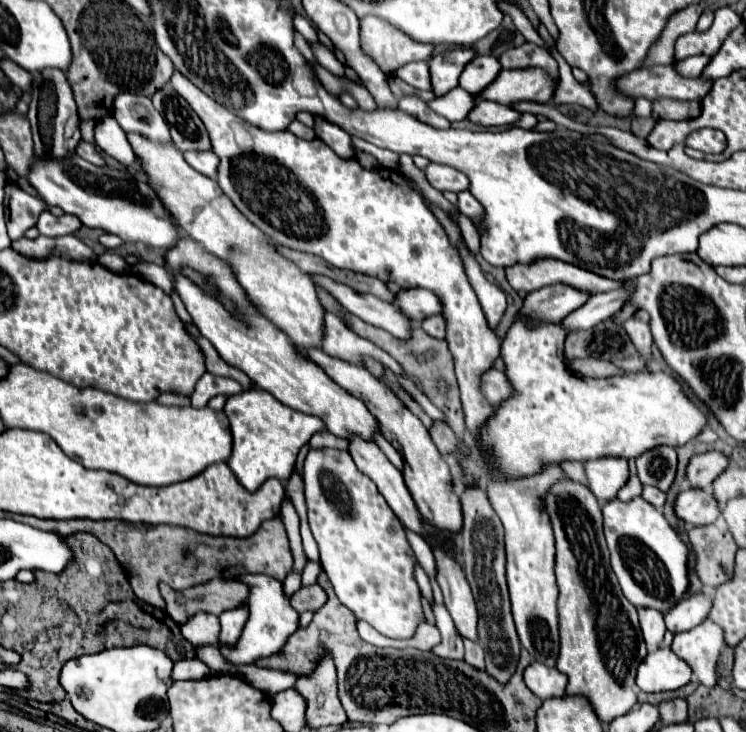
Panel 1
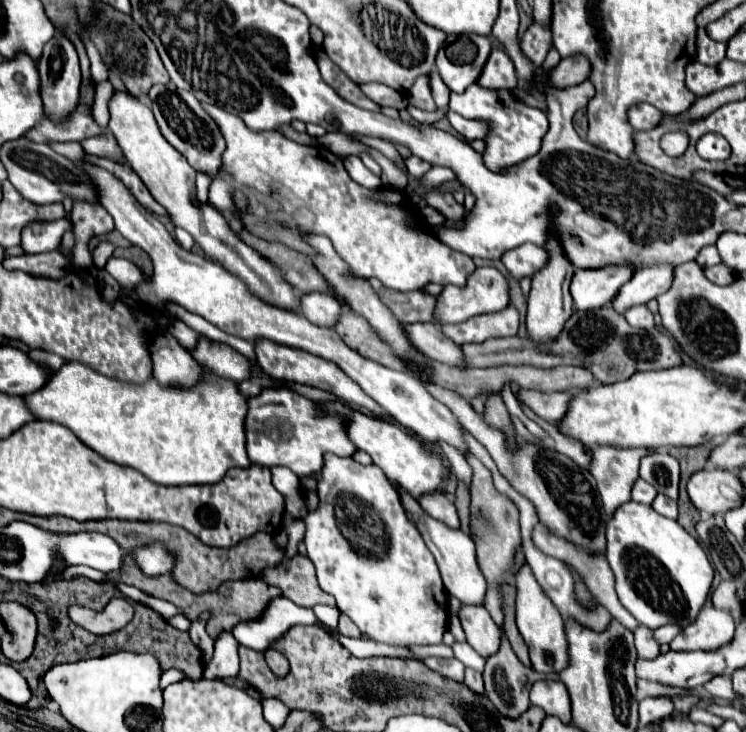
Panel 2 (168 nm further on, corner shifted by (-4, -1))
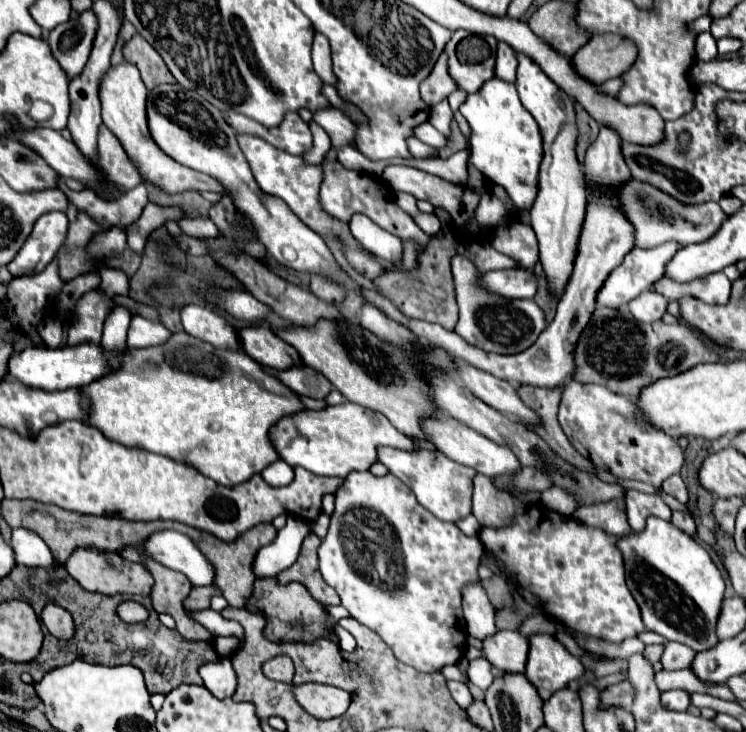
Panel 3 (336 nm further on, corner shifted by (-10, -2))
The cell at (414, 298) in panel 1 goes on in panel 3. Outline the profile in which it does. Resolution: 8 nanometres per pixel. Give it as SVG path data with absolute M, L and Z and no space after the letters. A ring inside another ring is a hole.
M516 268L516 270L490 270L484 274L484 288L490 292L498 292L504 298L534 298L538 280L532 270Z

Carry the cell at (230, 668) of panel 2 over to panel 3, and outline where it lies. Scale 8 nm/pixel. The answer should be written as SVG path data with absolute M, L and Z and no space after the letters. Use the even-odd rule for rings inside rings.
M220 658L218 662L208 662L200 666L200 676L202 676L204 688L208 688L212 696L220 700L230 698L236 690L236 674L228 658Z

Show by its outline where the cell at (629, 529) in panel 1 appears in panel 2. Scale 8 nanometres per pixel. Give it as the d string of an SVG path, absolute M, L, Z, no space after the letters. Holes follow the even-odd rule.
M628 501L620 505L606 529L606 559L616 575L620 603L648 629L668 623L688 627L704 605L714 569L698 541L674 519L658 515L650 505Z

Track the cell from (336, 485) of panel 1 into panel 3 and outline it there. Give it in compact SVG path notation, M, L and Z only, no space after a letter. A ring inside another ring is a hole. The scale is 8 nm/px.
M350 472L336 492L336 510L328 536L320 544L318 558L324 580L338 592L342 606L352 618L374 630L400 662L428 674L440 672L448 664L458 664L464 656L466 626L462 616L462 590L466 584L480 582L478 564L482 552L482 542L476 536L470 538L456 524L436 520L396 476L388 474L378 478L372 472Z

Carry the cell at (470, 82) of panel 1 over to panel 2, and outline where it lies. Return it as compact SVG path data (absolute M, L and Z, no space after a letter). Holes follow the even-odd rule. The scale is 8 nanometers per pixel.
M492 49L490 57L488 57L484 69L482 69L482 75L478 77L476 83L480 87L494 89L494 91L514 89L518 85L518 75L514 71L512 59L504 51Z

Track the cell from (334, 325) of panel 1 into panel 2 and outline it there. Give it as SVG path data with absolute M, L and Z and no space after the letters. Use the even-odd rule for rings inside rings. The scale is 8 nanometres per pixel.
M308 293L308 295L302 295L300 313L320 327L334 327L334 319L338 319L338 315L342 313L342 307L338 307L338 301L332 295Z

